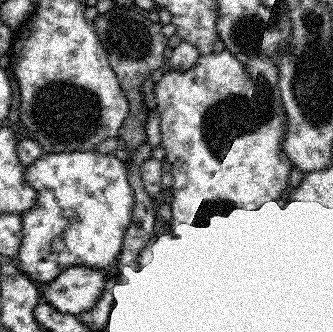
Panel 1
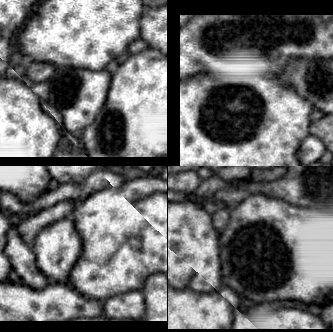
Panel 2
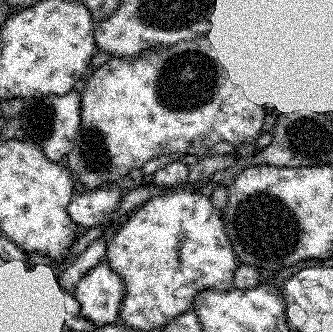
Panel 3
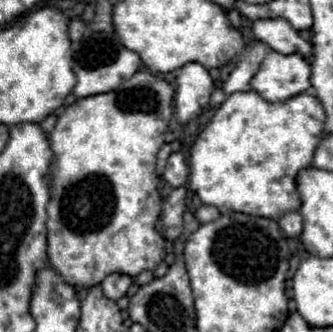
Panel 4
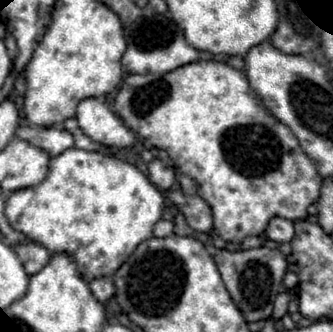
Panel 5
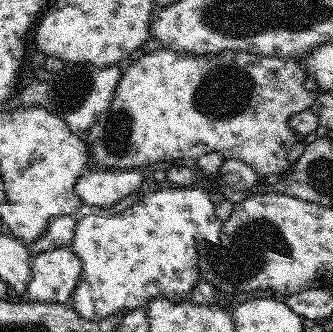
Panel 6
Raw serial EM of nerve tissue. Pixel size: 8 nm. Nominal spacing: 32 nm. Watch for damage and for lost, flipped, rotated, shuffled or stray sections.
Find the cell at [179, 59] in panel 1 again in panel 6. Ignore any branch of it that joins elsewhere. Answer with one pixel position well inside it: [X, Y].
[303, 123]

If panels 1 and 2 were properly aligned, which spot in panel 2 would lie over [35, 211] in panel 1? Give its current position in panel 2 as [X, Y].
[141, 274]

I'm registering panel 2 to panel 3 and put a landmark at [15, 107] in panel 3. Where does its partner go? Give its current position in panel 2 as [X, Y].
[47, 70]

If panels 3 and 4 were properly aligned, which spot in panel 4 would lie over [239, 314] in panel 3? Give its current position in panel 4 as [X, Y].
[326, 209]

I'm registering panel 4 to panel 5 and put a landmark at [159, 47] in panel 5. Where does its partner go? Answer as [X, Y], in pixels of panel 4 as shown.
[99, 68]

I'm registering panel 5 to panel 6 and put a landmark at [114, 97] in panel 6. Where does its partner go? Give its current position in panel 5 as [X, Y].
[175, 71]

